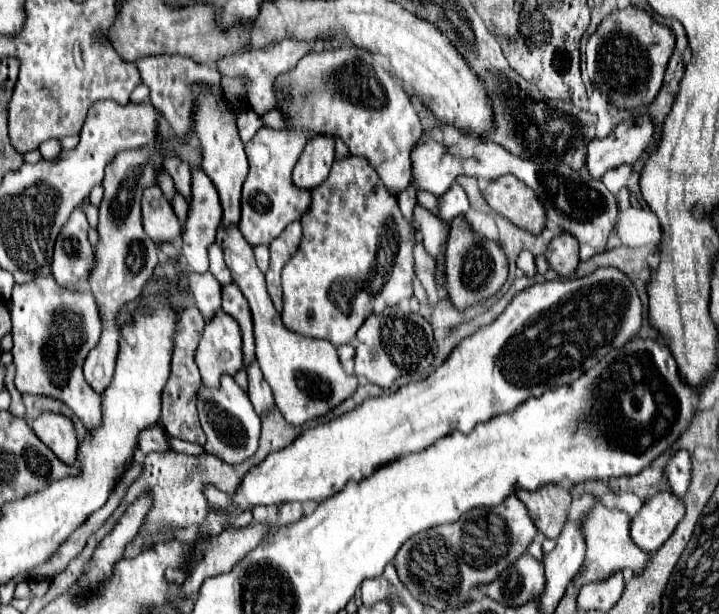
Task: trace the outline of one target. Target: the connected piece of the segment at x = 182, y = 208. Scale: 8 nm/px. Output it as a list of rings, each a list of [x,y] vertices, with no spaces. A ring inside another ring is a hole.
[[[176,194],[174,196],[174,200],[172,200],[172,208],[174,208],[174,212],[176,212],[176,216],[186,224],[186,218],[188,218],[188,200],[186,198],[182,198],[180,194]]]

